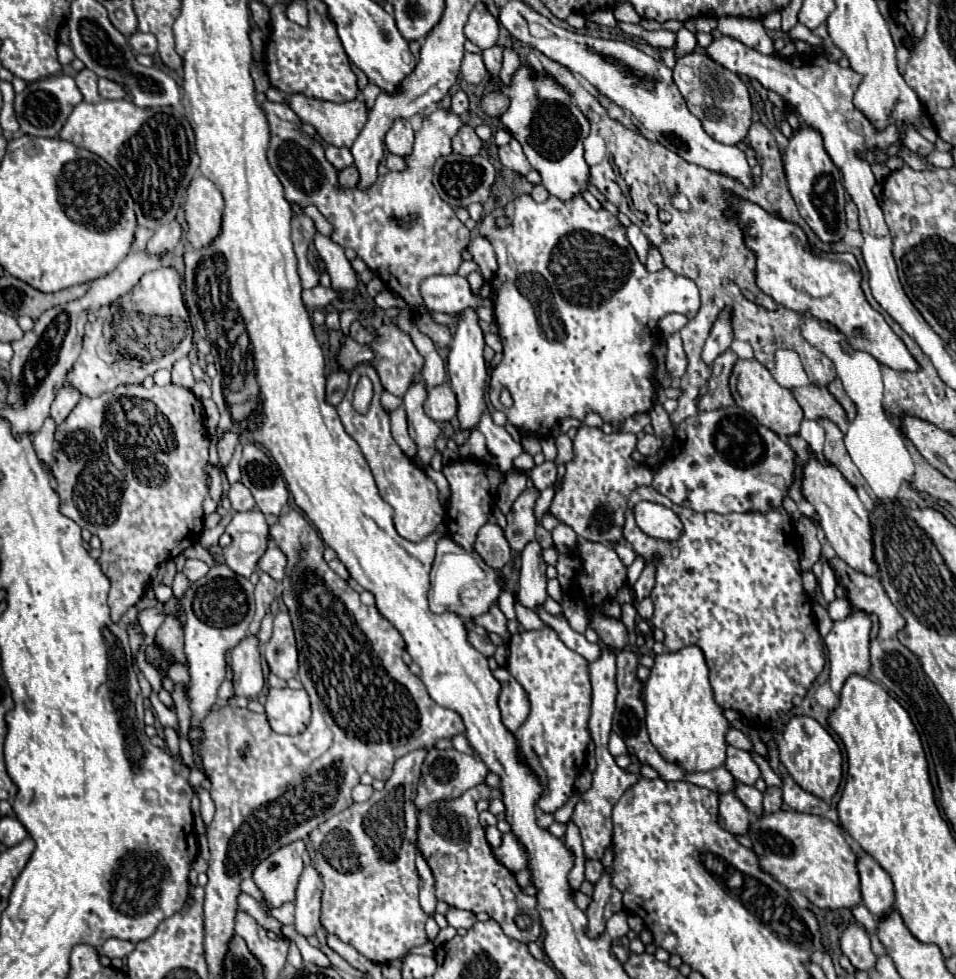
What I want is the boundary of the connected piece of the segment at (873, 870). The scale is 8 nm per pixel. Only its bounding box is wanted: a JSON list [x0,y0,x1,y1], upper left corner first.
[857,856,893,918]

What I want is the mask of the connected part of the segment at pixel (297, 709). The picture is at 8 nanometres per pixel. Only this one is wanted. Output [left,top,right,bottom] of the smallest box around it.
[265,688,311,734]

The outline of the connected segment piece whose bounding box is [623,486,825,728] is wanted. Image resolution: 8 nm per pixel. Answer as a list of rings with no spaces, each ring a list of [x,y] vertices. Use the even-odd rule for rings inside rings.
[[[641,486],[637,490],[631,492],[629,496],[629,510],[625,512],[625,526],[623,526],[623,538],[627,542],[631,542],[633,550],[637,556],[641,556],[645,560],[645,564],[649,562],[655,562],[657,556],[657,584],[651,592],[651,600],[655,604],[655,614],[651,618],[651,624],[655,628],[661,628],[665,632],[665,648],[669,652],[677,652],[679,648],[683,646],[699,646],[705,654],[705,660],[707,660],[707,666],[709,666],[709,680],[711,680],[711,688],[713,688],[713,694],[715,694],[715,702],[721,706],[721,708],[731,708],[735,712],[739,712],[753,728],[769,728],[771,722],[779,720],[781,714],[789,712],[793,708],[793,698],[805,698],[807,690],[813,686],[813,682],[817,680],[817,676],[821,674],[823,666],[825,666],[825,658],[823,658],[823,646],[821,646],[821,634],[813,622],[813,608],[811,608],[811,598],[805,594],[803,590],[803,584],[801,584],[801,568],[799,568],[799,548],[797,548],[797,530],[793,526],[793,520],[791,516],[785,512],[785,508],[771,508],[769,512],[741,512],[741,514],[715,514],[715,512],[695,512],[691,508],[681,508],[677,504],[673,504],[669,498],[661,496],[655,488],[651,486]],[[639,500],[651,500],[651,502],[657,502],[657,504],[663,504],[667,508],[671,508],[679,520],[683,522],[683,536],[681,540],[675,540],[675,542],[665,542],[665,540],[655,540],[651,536],[647,536],[645,532],[639,530],[639,526],[635,524],[635,518],[633,518],[633,506],[635,502]],[[673,550],[677,550],[679,554],[673,556]]]

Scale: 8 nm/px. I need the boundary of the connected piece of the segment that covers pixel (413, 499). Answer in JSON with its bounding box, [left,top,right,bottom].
[337,364,445,542]

